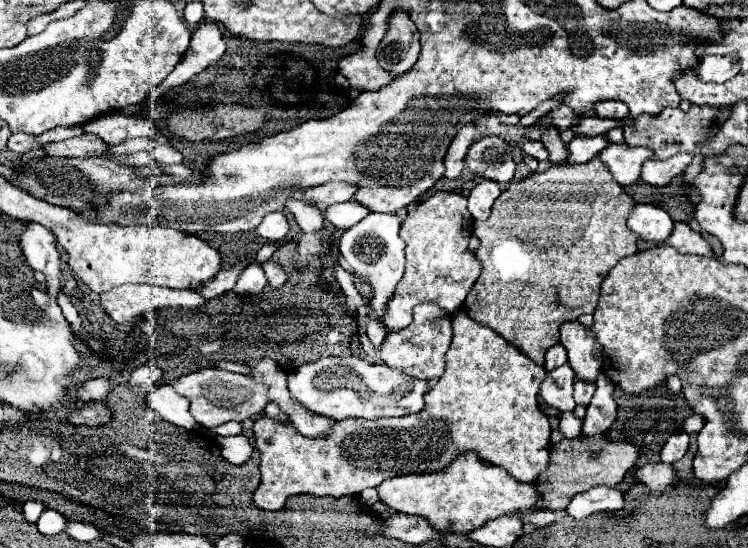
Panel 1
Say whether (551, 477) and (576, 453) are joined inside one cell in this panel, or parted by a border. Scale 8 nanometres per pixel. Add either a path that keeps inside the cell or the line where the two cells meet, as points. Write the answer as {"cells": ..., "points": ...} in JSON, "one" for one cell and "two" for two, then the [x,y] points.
{"cells":"one","points":[[562,465]]}

